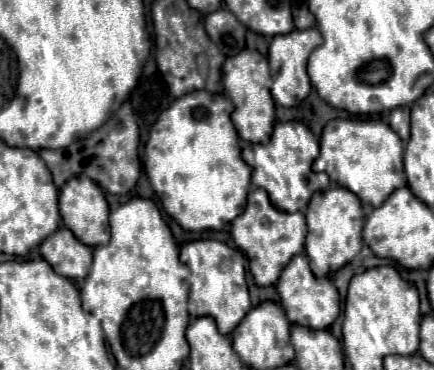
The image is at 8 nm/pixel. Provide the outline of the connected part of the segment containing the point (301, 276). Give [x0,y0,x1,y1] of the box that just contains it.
[277,253,341,329]

